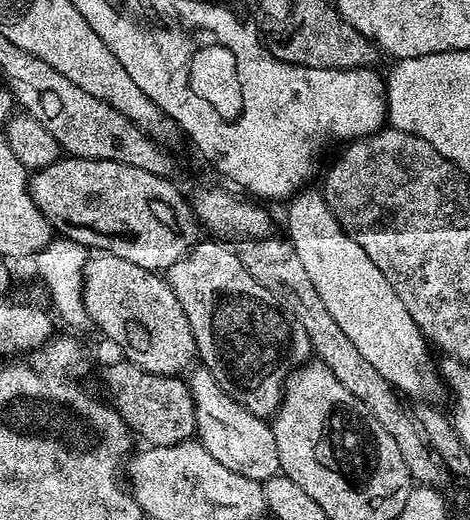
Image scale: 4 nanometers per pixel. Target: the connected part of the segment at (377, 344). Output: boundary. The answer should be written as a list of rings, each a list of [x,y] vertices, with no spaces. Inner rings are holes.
[[[303,190],[289,201],[290,209],[286,212],[286,228],[290,231],[288,243],[294,249],[296,258],[308,270],[308,278],[312,278],[312,286],[316,286],[316,294],[328,309],[328,314],[344,334],[356,345],[356,350],[364,354],[364,359],[375,370],[380,370],[384,378],[403,397],[418,396],[419,401],[433,401],[438,391],[443,391],[444,384],[436,371],[436,364],[430,361],[431,345],[416,326],[412,314],[400,298],[396,298],[396,290],[392,290],[392,282],[380,274],[376,262],[360,250],[359,244],[345,232],[340,222],[334,217],[333,210],[321,191]]]

